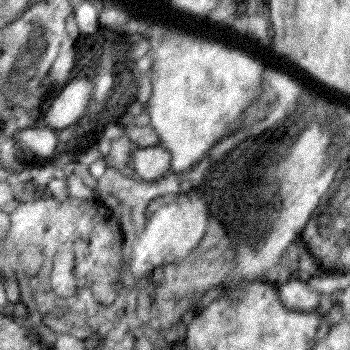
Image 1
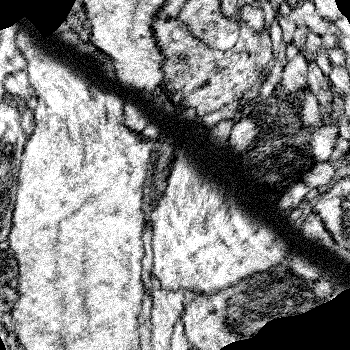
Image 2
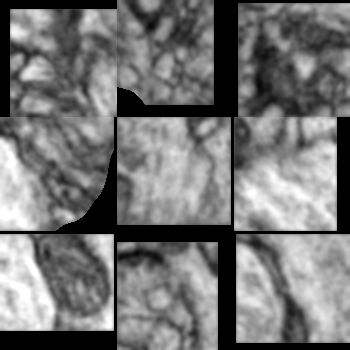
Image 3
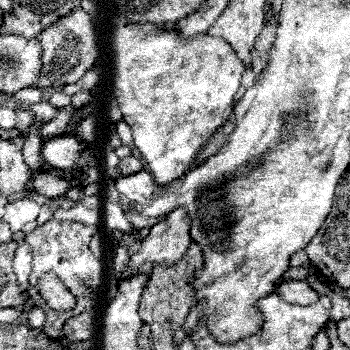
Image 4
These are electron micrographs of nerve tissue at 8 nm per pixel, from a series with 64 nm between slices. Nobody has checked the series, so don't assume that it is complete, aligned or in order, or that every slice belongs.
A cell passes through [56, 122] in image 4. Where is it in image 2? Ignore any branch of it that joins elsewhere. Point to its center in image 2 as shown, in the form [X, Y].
[293, 196]

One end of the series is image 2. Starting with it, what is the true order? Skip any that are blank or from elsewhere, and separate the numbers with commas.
2, 3, 4, 1

